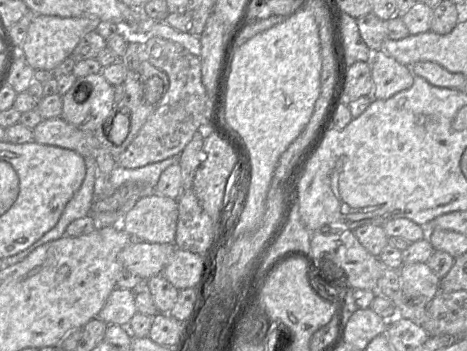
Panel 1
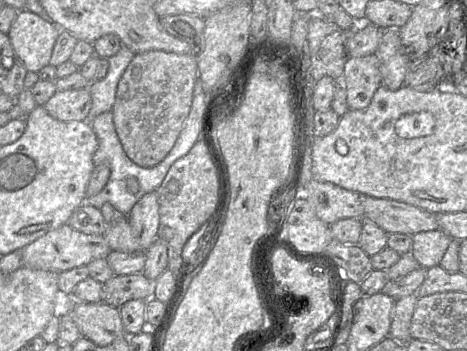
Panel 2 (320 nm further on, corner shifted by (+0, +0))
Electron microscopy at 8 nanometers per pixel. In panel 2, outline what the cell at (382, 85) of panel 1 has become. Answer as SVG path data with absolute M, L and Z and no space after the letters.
M375 54L349 57L344 65L344 83L350 110L366 108L382 85L379 61Z

